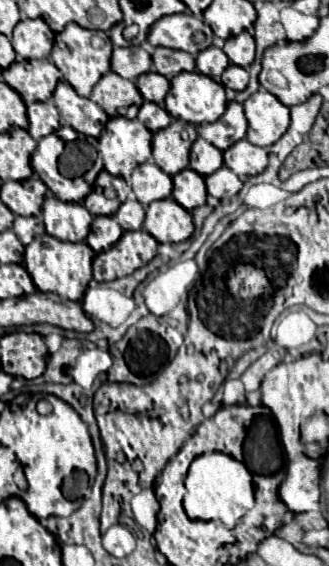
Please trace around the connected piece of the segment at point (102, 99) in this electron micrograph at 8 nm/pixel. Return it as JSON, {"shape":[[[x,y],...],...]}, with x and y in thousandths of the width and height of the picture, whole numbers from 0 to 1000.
{"shape":[[[343,125],[319,129],[283,157],[277,175],[325,196],[331,207],[386,207],[404,210],[435,186],[435,171],[404,143],[350,133]]]}

